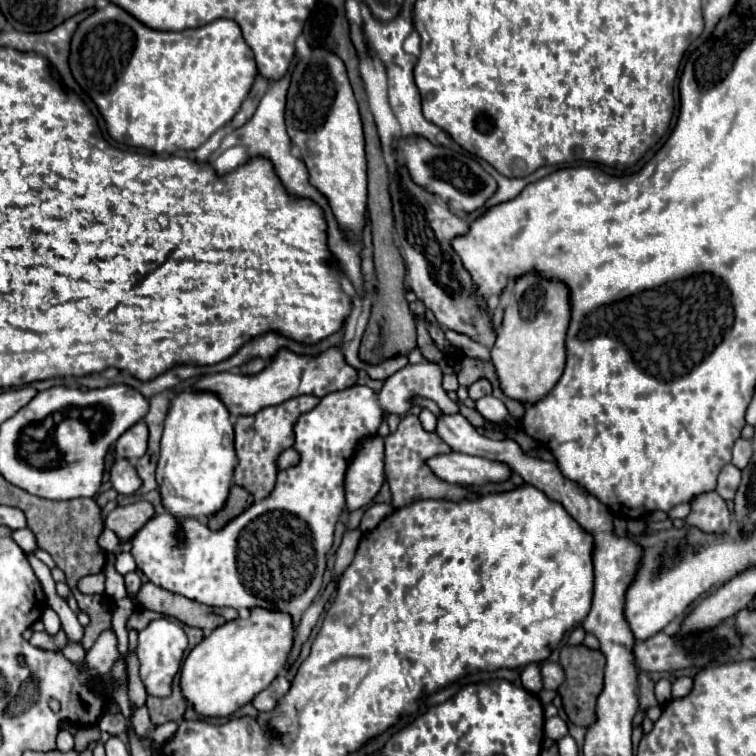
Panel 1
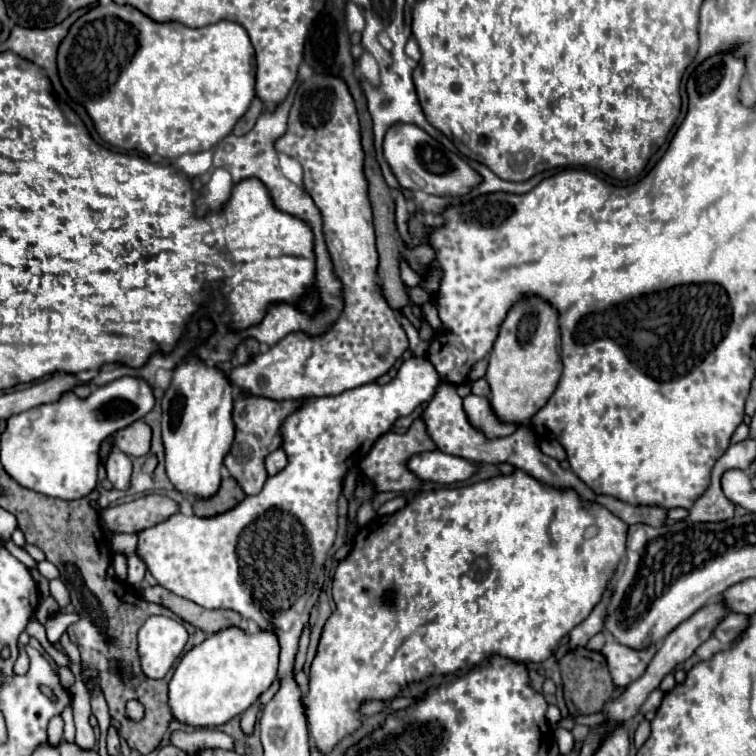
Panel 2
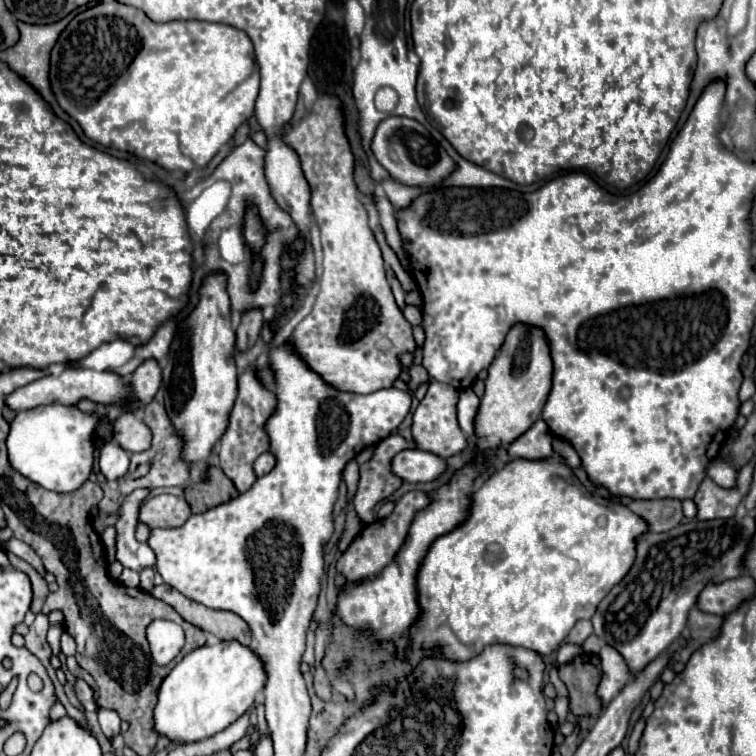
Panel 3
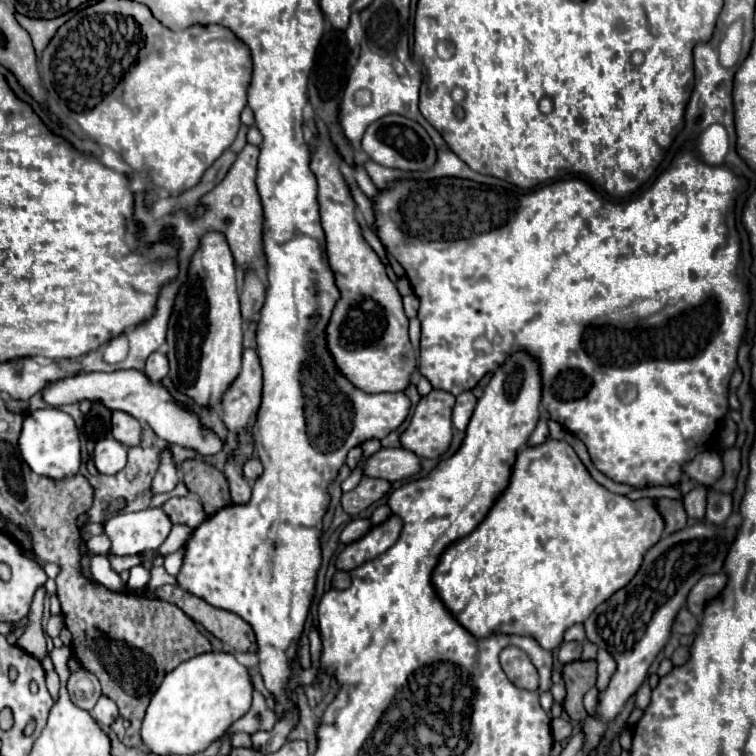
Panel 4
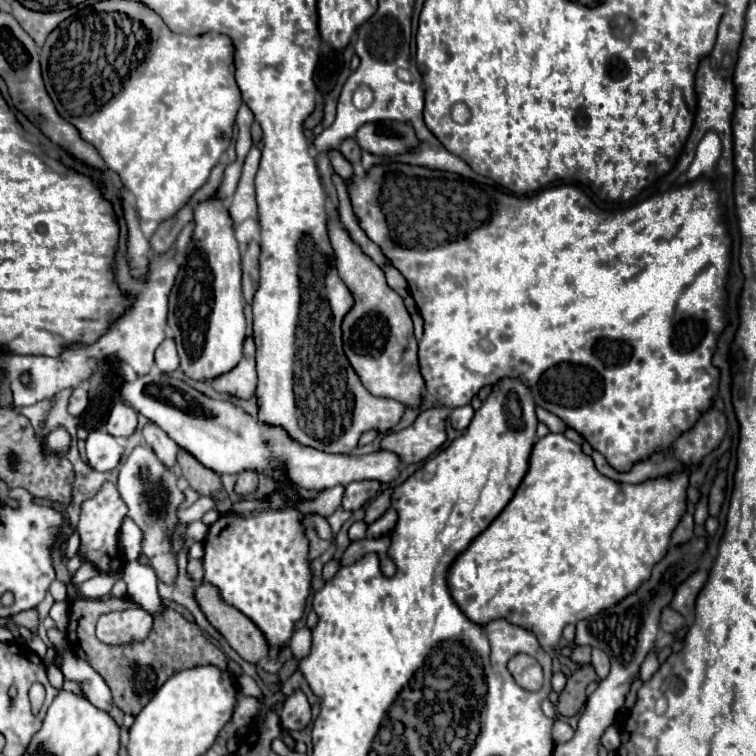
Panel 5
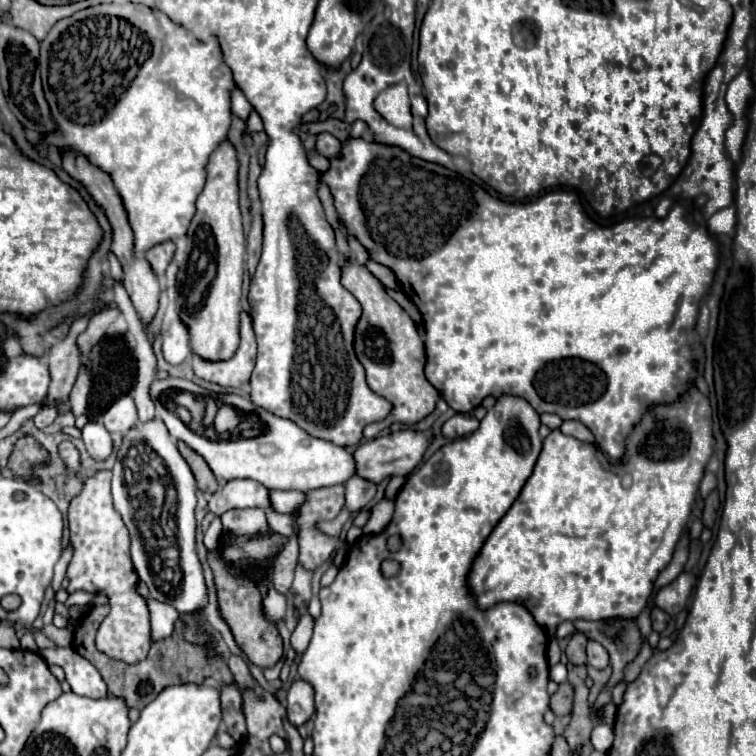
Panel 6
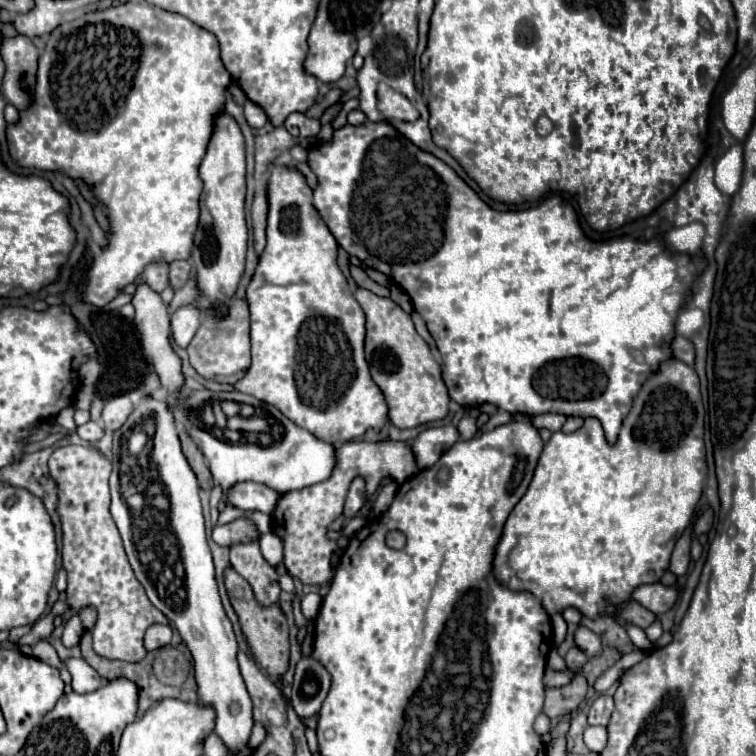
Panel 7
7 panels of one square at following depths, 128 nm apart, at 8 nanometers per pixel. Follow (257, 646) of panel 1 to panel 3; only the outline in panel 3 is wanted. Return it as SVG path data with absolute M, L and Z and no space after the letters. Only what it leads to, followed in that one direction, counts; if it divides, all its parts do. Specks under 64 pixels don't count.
M218 642L216 646L202 646L182 658L172 672L164 678L158 690L158 702L154 706L154 732L166 736L174 744L192 744L206 740L230 724L234 724L254 704L256 694L264 688L266 674L260 658L238 642Z

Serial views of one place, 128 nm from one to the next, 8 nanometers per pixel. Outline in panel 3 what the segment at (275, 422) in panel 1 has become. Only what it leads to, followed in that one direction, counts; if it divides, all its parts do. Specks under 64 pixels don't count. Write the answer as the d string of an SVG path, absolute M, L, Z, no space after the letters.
M246 368L238 378L238 398L230 412L230 422L226 432L222 434L222 450L220 450L220 468L234 482L236 490L244 494L256 480L252 472L252 462L268 450L268 436L264 434L264 422L272 416L276 406L274 392L266 390L260 382L256 368Z

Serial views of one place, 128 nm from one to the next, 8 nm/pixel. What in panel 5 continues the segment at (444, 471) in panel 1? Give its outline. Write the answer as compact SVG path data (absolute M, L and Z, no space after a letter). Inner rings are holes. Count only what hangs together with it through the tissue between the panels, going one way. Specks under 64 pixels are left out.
M152 370L150 374L138 376L134 382L124 384L122 400L134 406L134 410L142 412L148 420L156 422L180 448L188 450L206 468L214 470L220 476L252 470L256 474L264 474L274 482L286 480L294 488L306 488L306 490L326 490L338 484L346 486L354 480L392 482L398 476L400 460L392 452L378 450L366 456L354 456L354 454L328 454L316 448L308 448L298 440L292 440L292 436L288 436L284 428L264 424L232 402L206 398L202 396L202 392L194 390L186 382L172 378L168 374L162 374L158 370ZM162 386L172 386L182 394L192 394L192 398L202 406L204 414L192 416L192 412L184 412L172 406L168 400L160 398Z

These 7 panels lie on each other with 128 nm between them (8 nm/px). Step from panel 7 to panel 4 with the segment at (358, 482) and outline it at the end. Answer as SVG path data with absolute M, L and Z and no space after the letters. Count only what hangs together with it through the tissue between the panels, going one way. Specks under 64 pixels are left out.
M362 478L362 482L354 490L342 494L342 508L350 516L356 516L362 510L366 510L370 504L378 502L388 490L390 490L390 482L386 480Z

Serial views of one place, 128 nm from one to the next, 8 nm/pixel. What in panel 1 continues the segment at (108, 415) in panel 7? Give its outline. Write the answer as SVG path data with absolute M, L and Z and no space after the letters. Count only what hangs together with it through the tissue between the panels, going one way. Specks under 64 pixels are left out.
M142 420L132 428L128 428L128 432L124 432L124 436L116 440L116 454L120 458L136 460L144 456L146 448L148 448L148 426Z

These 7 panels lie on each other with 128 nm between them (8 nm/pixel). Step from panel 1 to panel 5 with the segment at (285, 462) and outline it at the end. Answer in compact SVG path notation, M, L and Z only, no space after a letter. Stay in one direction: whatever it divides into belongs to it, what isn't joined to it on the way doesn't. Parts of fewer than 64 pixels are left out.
M242 472L236 480L234 492L244 498L244 496L256 492L256 488L258 488L258 474L256 472Z

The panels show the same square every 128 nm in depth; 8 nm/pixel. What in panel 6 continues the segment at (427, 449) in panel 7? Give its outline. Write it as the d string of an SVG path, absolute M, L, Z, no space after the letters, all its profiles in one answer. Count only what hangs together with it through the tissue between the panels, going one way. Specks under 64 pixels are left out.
M456 414L452 416L444 426L442 426L442 436L448 438L448 440L454 440L454 438L462 438L462 436L468 436L472 432L476 432L476 428L480 426L480 422L476 418L466 418L462 414Z

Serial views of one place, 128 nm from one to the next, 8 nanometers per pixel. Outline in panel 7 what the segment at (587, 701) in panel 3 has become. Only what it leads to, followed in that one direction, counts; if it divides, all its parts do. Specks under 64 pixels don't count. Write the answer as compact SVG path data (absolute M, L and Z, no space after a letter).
M576 676L568 686L562 686L562 688L546 688L544 714L548 718L560 718L570 714L584 700L586 690L588 690L588 684L584 676Z

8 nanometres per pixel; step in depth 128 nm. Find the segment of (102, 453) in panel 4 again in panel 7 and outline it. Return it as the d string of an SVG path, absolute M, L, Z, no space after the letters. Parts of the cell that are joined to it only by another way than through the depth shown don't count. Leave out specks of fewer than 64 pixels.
M90 420L90 422L82 424L82 426L78 426L76 432L78 432L78 436L80 436L82 440L88 440L88 442L96 442L96 440L100 440L102 434L104 434L102 426L100 426L98 422L94 422L94 420Z

